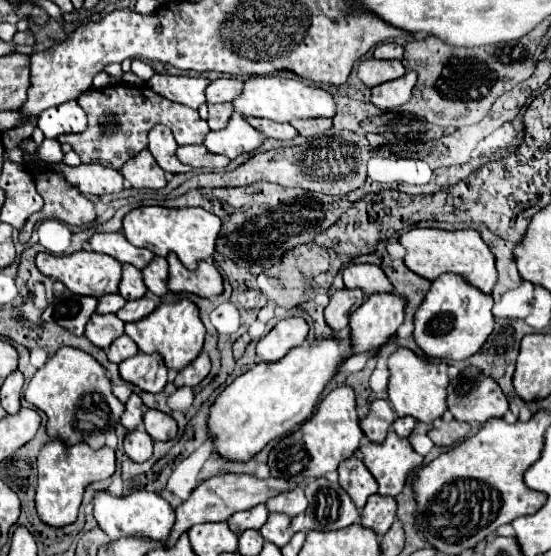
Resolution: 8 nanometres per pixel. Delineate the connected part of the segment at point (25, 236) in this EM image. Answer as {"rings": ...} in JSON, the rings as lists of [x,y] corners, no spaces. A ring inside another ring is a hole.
{"rings":[[[26,166],[28,172],[32,172],[34,180],[36,180],[36,188],[44,198],[44,208],[40,212],[36,212],[34,216],[30,216],[28,224],[22,228],[20,232],[20,242],[26,244],[30,240],[30,234],[34,230],[34,224],[40,220],[62,220],[70,226],[84,226],[90,224],[96,218],[94,212],[94,204],[84,198],[74,186],[66,184],[66,180],[62,180],[62,176],[50,174],[48,170],[38,170],[38,168],[30,168]]]}

